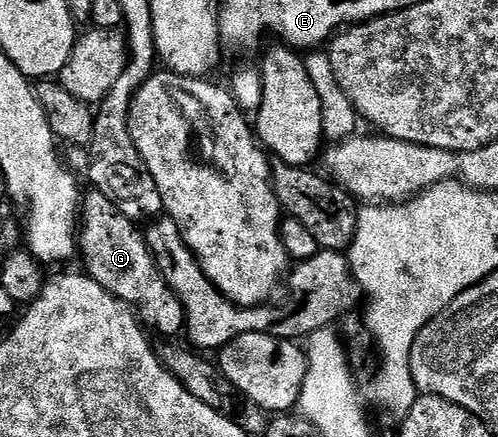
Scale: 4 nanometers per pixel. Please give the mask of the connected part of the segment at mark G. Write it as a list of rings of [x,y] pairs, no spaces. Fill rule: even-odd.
[[[95,188],[83,195],[78,215],[78,258],[84,261],[83,269],[106,292],[121,298],[132,307],[149,331],[157,330],[164,336],[176,336],[185,329],[184,309],[166,284],[158,268],[152,249],[148,247],[145,231],[128,218],[102,192]],[[152,329],[152,330],[151,330]]]

